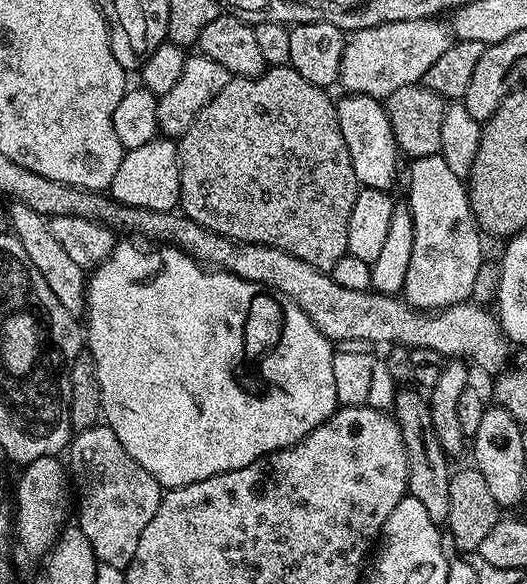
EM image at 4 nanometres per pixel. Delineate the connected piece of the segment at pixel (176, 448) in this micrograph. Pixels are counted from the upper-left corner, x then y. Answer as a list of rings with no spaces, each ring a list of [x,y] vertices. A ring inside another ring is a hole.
[[[123,240],[116,244],[115,250],[88,276],[85,349],[95,364],[101,391],[102,420],[111,428],[113,435],[121,439],[121,447],[125,447],[125,451],[129,451],[129,455],[133,455],[133,459],[137,459],[137,463],[141,463],[141,467],[145,467],[145,471],[149,471],[160,486],[176,489],[201,479],[209,479],[213,475],[221,475],[225,471],[249,467],[249,463],[261,459],[266,453],[276,453],[303,441],[318,425],[334,415],[338,397],[333,383],[332,342],[321,335],[321,331],[317,331],[309,315],[305,315],[305,311],[301,311],[293,299],[267,285],[258,285],[232,273],[212,271],[174,245],[163,243],[155,247],[159,249],[142,249],[131,242],[134,240]]]

